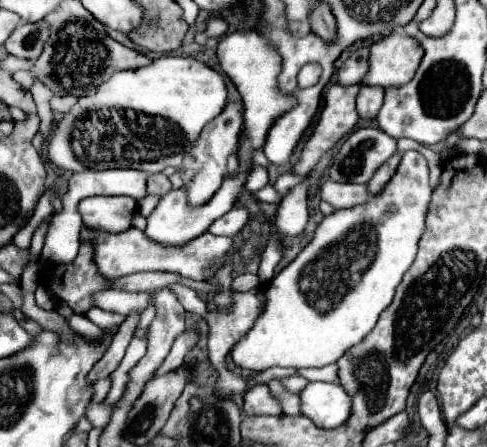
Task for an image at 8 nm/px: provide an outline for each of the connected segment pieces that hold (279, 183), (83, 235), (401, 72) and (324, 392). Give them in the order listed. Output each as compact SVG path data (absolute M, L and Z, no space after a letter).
M282 174L282 176L278 176L278 180L276 180L276 184L274 184L274 188L276 188L276 192L278 194L286 194L292 186L296 186L298 182L302 182L302 178L300 176L294 176L294 174Z
M82 228L80 232L80 242L90 242L92 244L92 252L96 260L96 266L100 268L100 274L104 278L120 278L126 274L134 274L134 272L142 272L142 270L166 270L166 272L178 272L186 278L192 280L210 280L212 272L208 272L208 266L214 260L224 260L228 252L234 248L230 238L224 236L214 236L210 232L204 232L202 236L198 236L196 240L188 242L182 248L162 248L158 244L154 244L152 240L148 240L142 230L138 228L128 228L124 232L100 232L100 230L90 230L90 228Z
M392 30L380 40L370 44L368 72L362 84L374 86L400 86L412 80L420 60L424 56L422 46L412 36L400 30Z
M310 382L300 392L300 412L320 428L336 428L350 416L352 398L340 384Z

